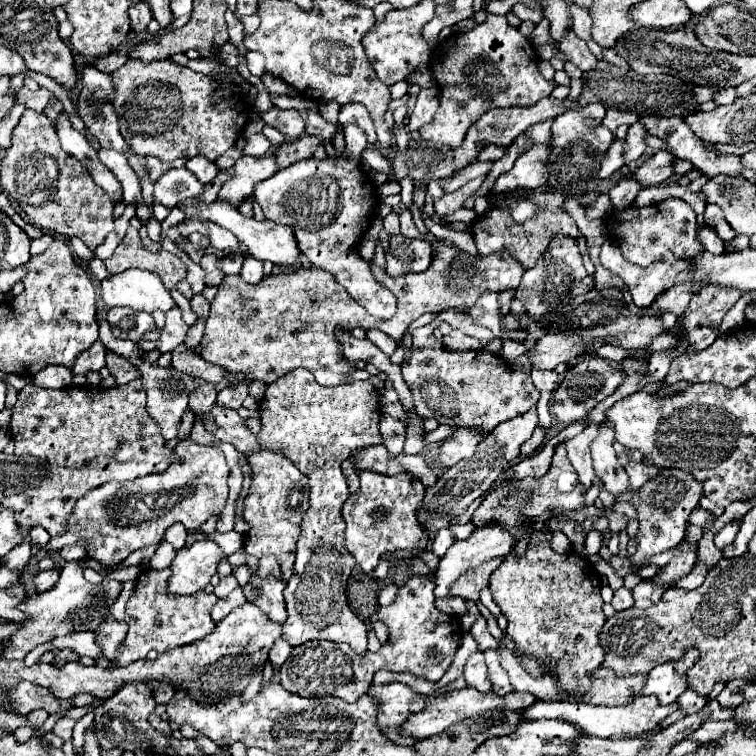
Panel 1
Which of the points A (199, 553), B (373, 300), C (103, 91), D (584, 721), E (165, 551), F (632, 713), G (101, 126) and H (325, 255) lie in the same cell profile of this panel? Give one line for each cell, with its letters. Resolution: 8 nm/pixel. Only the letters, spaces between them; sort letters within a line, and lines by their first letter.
A
B H
C G
D F
E

